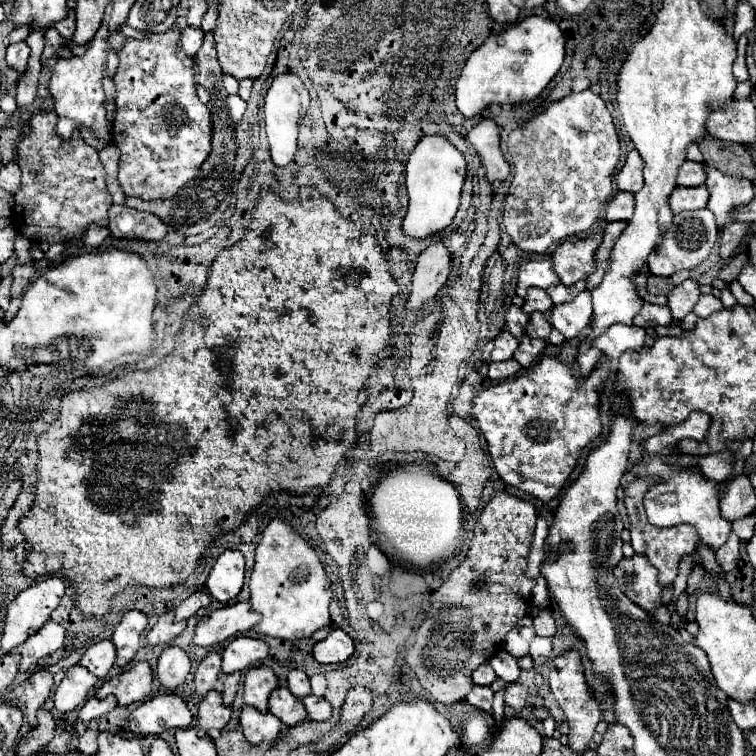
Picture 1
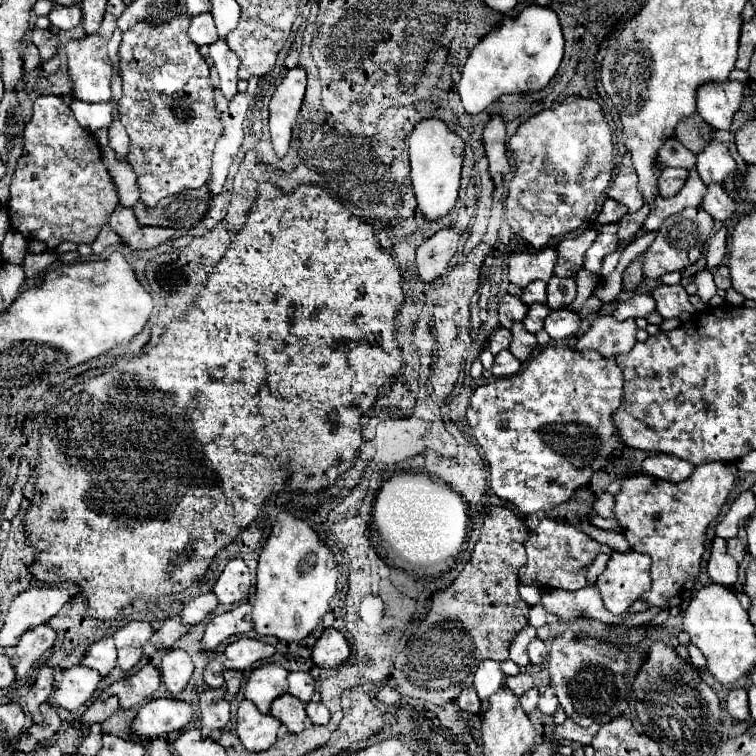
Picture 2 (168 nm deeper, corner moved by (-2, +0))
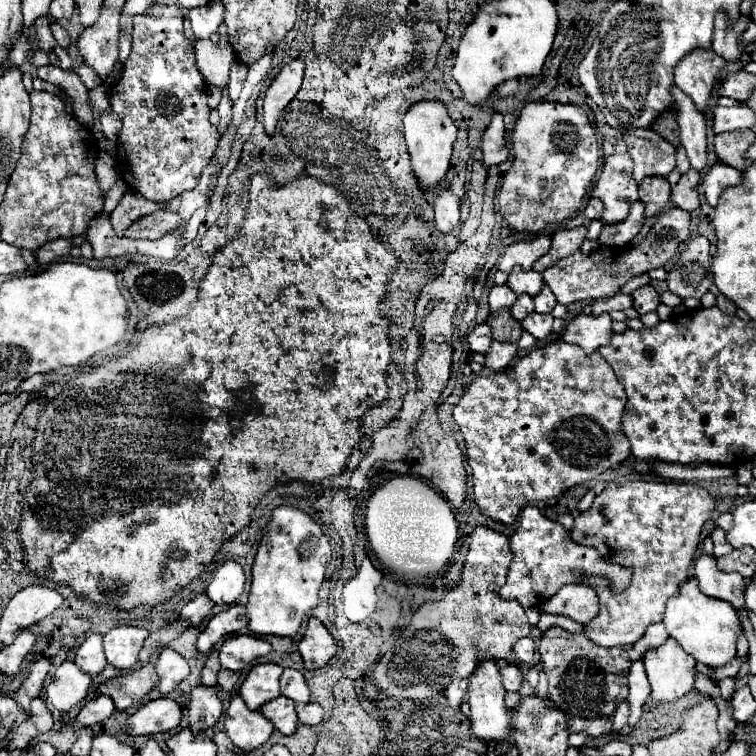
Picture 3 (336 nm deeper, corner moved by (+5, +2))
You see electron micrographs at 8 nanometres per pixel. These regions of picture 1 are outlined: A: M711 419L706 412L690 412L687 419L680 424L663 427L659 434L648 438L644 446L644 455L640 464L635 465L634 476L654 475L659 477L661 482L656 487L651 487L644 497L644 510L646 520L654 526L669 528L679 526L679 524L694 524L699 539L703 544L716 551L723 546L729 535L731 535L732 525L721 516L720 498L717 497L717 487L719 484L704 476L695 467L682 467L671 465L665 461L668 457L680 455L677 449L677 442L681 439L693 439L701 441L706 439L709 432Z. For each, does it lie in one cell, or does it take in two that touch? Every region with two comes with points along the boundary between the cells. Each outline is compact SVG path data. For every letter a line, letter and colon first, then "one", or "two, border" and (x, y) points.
A: one

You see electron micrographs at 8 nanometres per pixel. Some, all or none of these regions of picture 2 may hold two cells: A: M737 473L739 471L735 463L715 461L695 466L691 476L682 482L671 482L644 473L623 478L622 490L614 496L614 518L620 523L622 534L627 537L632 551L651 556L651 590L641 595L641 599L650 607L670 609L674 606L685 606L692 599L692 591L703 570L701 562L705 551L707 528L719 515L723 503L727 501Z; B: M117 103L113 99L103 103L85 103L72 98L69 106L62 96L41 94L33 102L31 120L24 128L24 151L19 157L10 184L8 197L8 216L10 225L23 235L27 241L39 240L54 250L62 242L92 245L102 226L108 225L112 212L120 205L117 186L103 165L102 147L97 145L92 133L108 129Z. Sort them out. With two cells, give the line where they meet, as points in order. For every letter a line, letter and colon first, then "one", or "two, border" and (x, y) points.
A: one
B: two, border (70, 106), (75, 119), (91, 133)

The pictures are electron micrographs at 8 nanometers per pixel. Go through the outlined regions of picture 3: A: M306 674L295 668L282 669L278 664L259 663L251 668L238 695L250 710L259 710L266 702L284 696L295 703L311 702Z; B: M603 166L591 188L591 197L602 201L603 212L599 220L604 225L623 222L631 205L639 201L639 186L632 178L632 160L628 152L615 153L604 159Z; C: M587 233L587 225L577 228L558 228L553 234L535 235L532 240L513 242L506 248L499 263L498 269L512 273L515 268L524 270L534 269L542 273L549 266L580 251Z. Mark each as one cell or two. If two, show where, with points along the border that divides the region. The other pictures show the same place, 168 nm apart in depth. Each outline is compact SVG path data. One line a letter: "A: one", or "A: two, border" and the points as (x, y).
A: two, border (283, 669), (279, 677), (281, 695)
B: one
C: two, border (551, 236), (550, 247), (532, 265), (533, 268)

